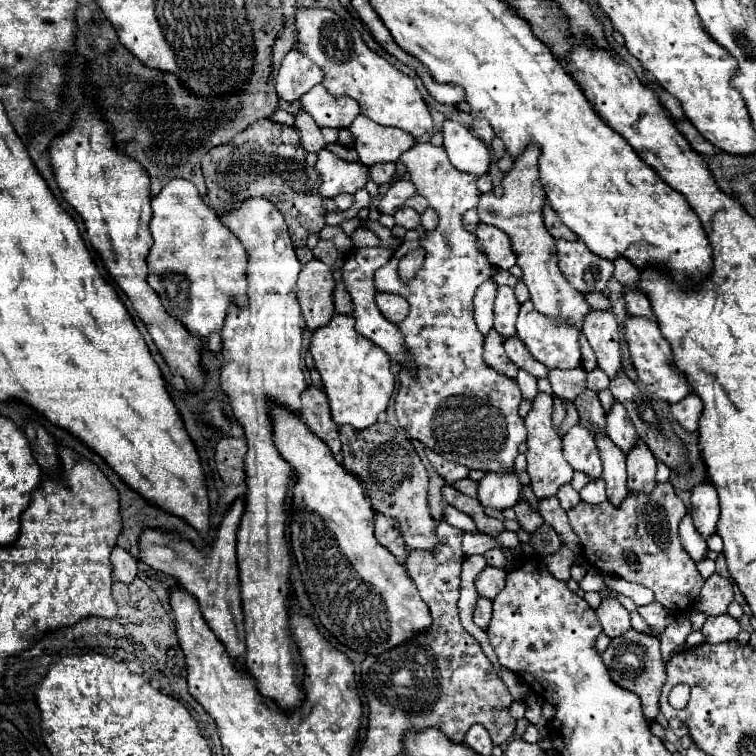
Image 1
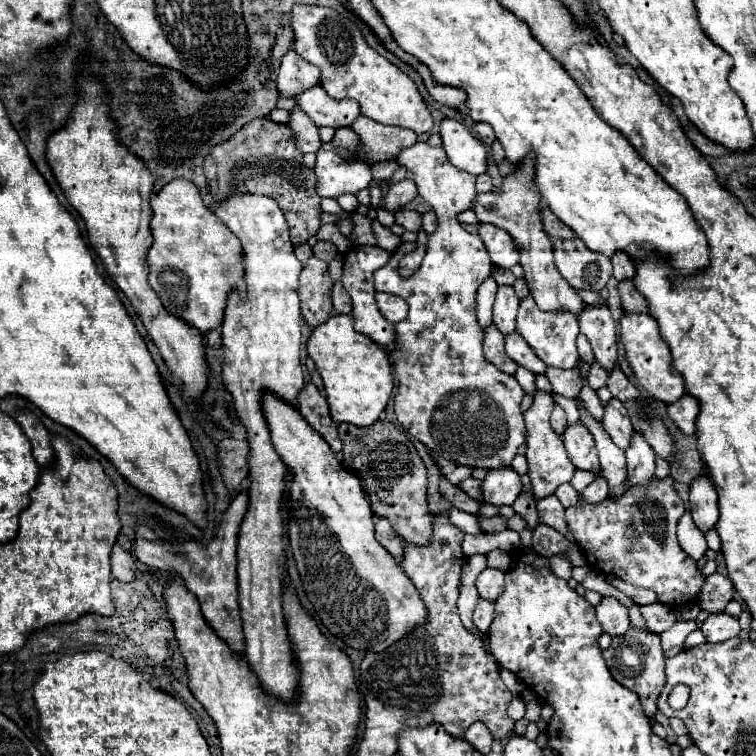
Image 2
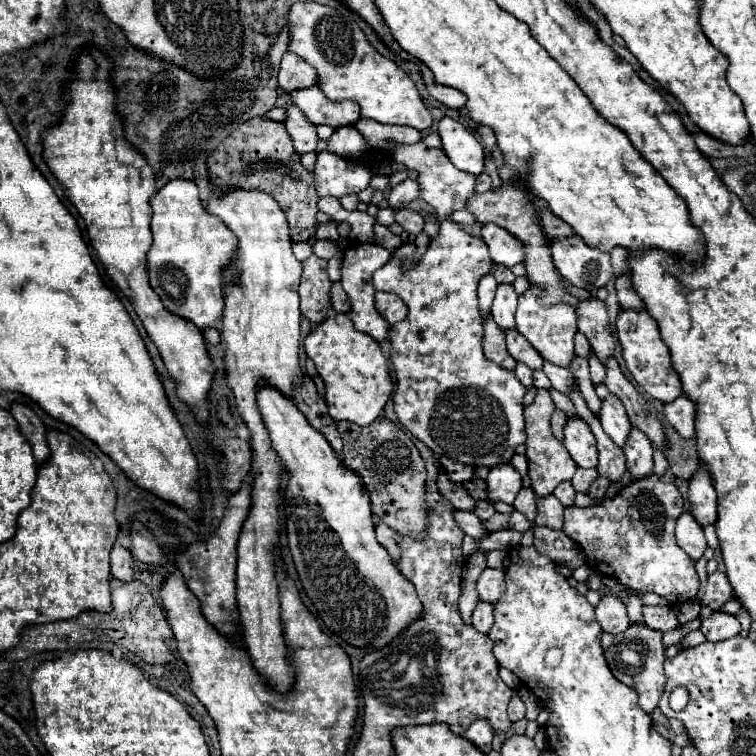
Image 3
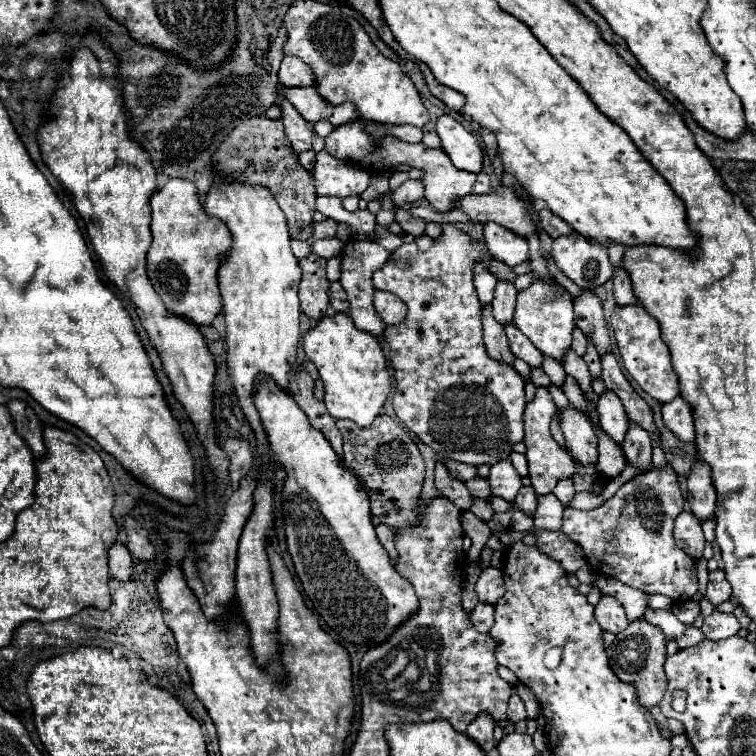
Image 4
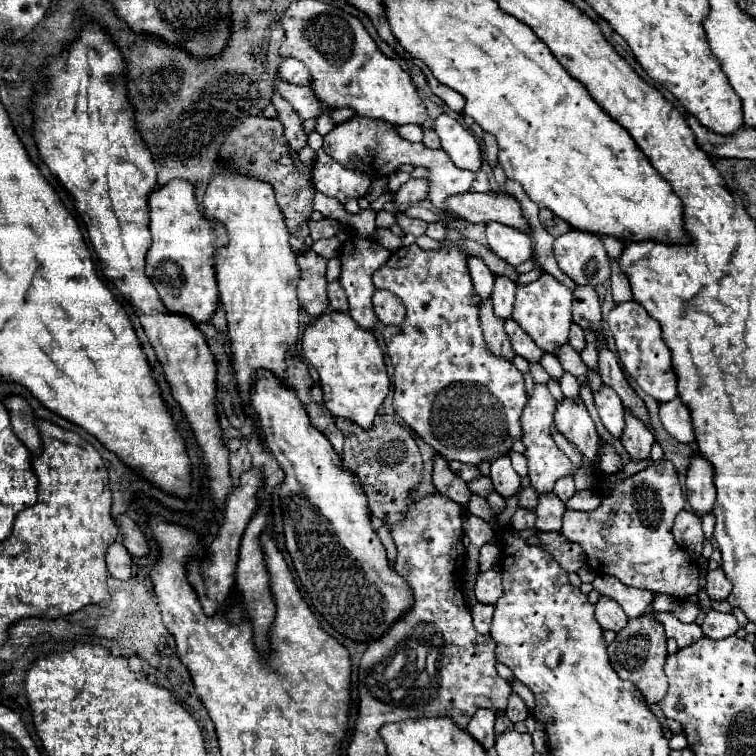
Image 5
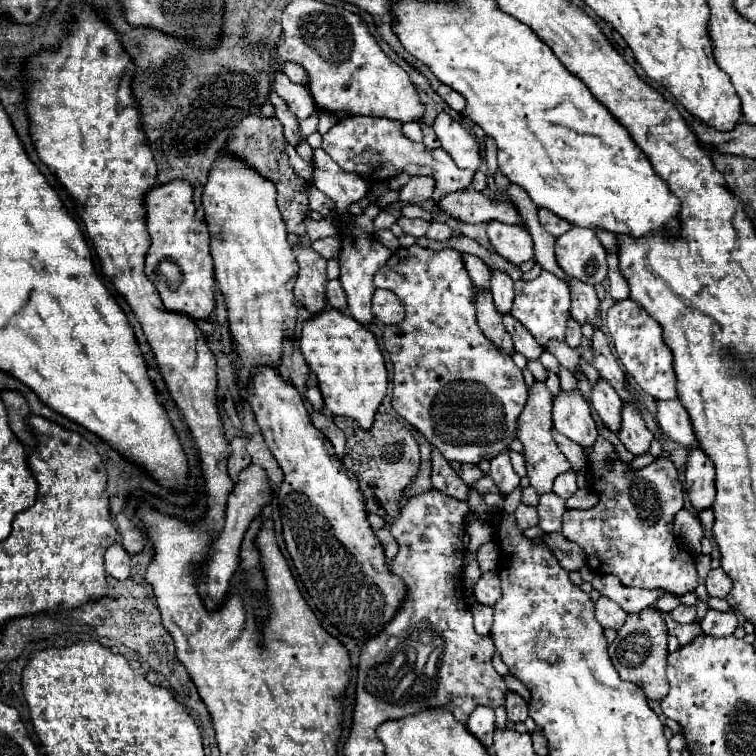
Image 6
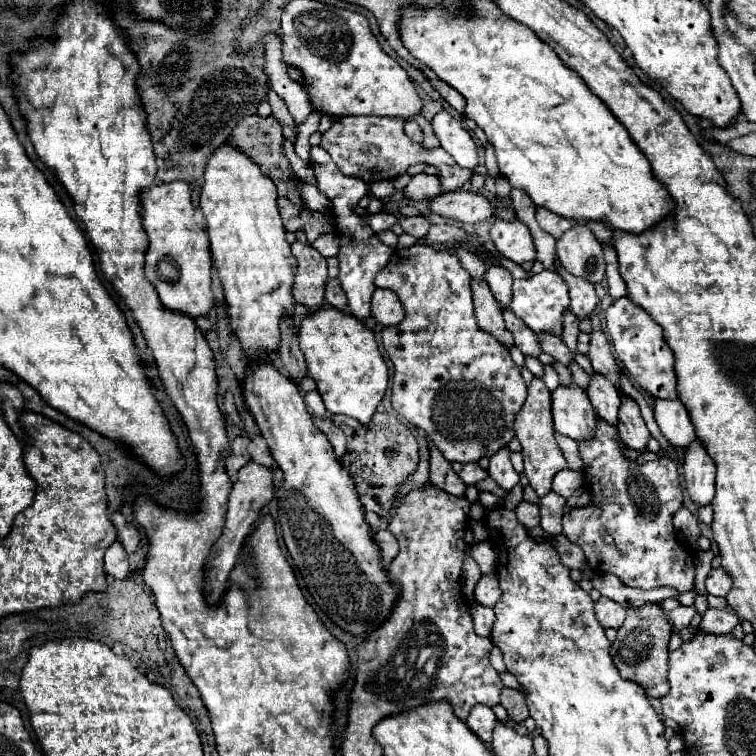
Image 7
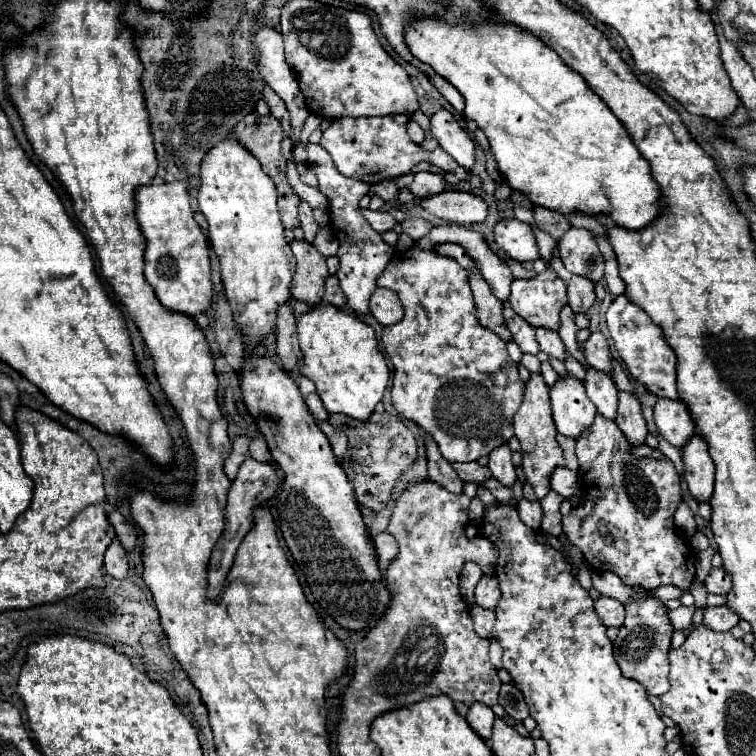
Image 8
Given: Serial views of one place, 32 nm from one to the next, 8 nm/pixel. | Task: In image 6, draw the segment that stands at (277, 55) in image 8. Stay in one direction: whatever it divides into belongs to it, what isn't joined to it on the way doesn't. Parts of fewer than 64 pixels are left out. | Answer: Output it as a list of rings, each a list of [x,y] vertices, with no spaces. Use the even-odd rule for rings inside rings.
[[[276,64],[276,74],[274,74],[274,92],[278,96],[282,96],[290,110],[300,118],[308,118],[312,114],[318,114],[316,104],[312,104],[312,94],[308,92],[306,86],[300,84],[292,84],[282,72],[280,72],[280,64]]]

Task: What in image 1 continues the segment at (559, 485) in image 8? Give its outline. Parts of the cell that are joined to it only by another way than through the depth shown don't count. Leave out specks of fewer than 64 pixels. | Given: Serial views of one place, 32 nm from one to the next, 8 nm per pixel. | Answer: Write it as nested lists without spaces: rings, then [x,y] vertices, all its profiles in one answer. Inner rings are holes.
[[[566,484],[566,486],[562,486],[560,488],[560,492],[556,494],[558,496],[558,500],[560,500],[560,506],[568,512],[568,510],[572,510],[578,502],[580,502],[580,494],[570,486],[570,484]]]

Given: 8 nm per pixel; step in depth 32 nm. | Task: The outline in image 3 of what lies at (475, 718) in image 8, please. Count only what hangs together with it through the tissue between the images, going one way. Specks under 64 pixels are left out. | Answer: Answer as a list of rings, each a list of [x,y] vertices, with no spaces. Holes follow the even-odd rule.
[[[476,720],[472,722],[472,726],[464,732],[464,736],[468,736],[468,740],[478,748],[482,750],[484,754],[488,754],[492,750],[492,728],[486,720]]]

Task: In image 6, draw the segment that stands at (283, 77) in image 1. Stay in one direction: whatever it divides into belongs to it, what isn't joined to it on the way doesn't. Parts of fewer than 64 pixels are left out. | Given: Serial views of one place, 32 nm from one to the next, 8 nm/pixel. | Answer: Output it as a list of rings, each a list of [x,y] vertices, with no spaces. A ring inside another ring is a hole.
[[[284,62],[284,64],[282,64],[282,72],[284,72],[294,84],[306,84],[306,80],[308,80],[304,68],[302,68],[300,64],[296,64],[296,62]]]

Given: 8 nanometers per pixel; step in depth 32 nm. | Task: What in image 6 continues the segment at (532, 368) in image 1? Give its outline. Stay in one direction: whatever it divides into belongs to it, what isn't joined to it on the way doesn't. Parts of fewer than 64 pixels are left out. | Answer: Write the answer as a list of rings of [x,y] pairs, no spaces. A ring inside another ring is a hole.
[[[506,314],[504,316],[504,326],[506,326],[506,332],[514,340],[514,350],[516,352],[520,352],[522,356],[526,356],[528,360],[538,360],[540,358],[540,354],[544,350],[538,346],[538,342],[532,338],[532,334],[526,332],[520,322],[516,322],[516,318],[512,318],[510,314]]]

